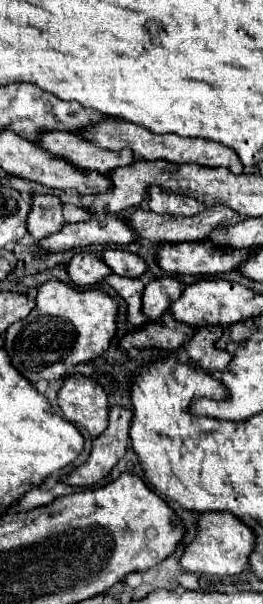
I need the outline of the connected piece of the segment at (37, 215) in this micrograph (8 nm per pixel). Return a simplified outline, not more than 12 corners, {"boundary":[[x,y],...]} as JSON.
{"boundary":[[33,195],[27,231],[35,241],[63,225],[55,195]]}

